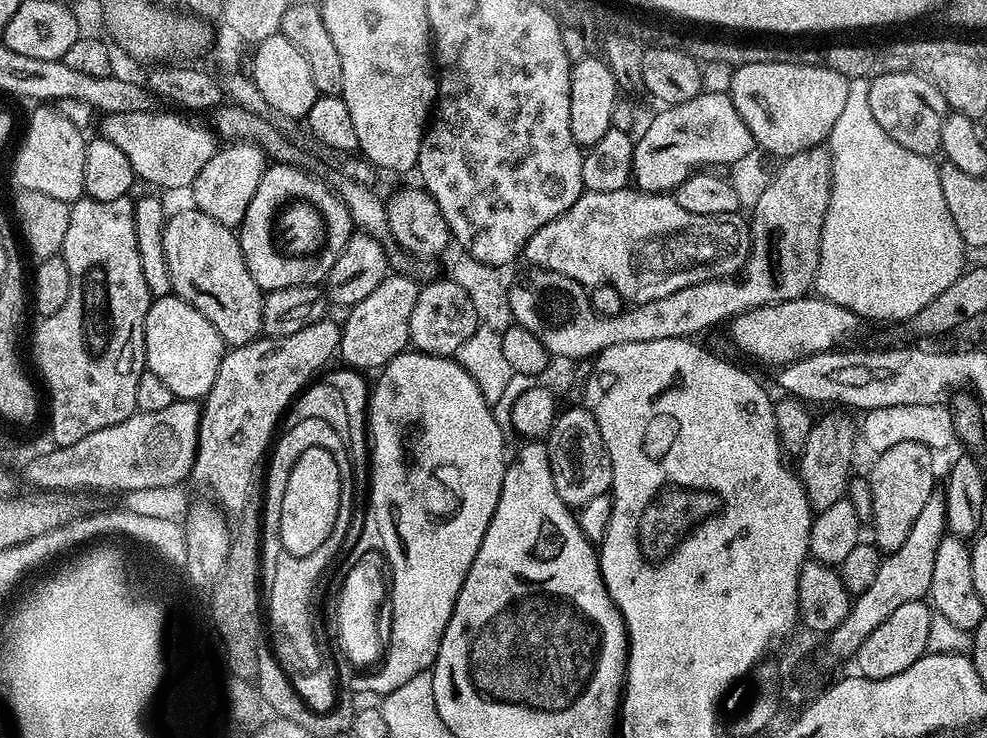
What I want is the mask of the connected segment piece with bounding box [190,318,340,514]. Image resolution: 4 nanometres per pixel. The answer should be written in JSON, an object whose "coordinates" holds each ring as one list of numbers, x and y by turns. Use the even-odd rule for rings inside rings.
{"coordinates":[[325,318,302,330,294,330,294,334,257,338,250,344,242,344,225,351,222,362,218,366,218,378,214,378,214,386,210,386,207,396,202,400,196,461,190,477,191,483,194,482,202,491,209,492,213,496,211,499,225,513,242,512,256,476,256,467,259,466,260,459,263,461,269,451,270,441,274,436,272,431,275,430,280,415,283,412,285,415,296,397,309,387,313,379,311,376,331,356,337,355,339,346,340,324,332,321,331,318]]}

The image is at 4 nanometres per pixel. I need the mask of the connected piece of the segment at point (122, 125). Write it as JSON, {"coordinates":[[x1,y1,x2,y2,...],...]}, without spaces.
{"coordinates":[[130,110,129,112,105,112,99,117,98,128,100,124,99,135,103,139,114,142,114,146,118,146,118,150,122,150,122,154,126,154,126,158,130,158,130,166,134,170,137,181,143,182,145,180,148,184,153,184,156,188,184,188,184,190,191,189,192,183,195,181,198,176,198,172,202,170,206,162,210,161,210,158,214,157,218,149,218,136,211,127,208,128,204,124,199,124,199,119,193,118,188,114,181,114,176,110,168,110,172,112,159,112,159,110,153,110,146,112,144,110]]}

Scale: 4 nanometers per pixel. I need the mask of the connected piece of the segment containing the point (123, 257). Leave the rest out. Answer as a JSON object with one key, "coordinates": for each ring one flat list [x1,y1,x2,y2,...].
{"coordinates":[[131,195,113,198,111,202,98,202,81,198,71,201,70,226,66,226,66,242,62,255,66,262,66,270,70,270,70,295,67,296,62,310,53,316,45,316,36,328,36,364,44,375,44,384,52,395,52,441,56,446,70,446,70,442,78,442,78,438,86,438,86,434,94,434,94,430,106,430,106,426,114,426,136,411,136,394,138,378,146,370,144,362,144,323,153,296,148,293,146,278,142,278,142,258,138,258,138,238,134,234,134,210,136,205]]}

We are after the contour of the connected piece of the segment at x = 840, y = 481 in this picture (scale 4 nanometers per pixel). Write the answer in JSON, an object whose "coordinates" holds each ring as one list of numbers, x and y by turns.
{"coordinates":[[828,410,824,417,812,425,806,442,800,448,798,475,806,490,813,513,822,512,834,506,834,502,845,499,848,493,848,475,852,472,852,451,858,448,858,428,844,410]]}

